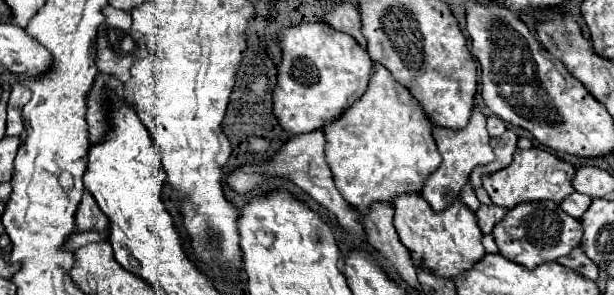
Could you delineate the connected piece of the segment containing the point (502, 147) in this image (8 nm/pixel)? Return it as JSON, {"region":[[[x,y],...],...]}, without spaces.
{"region":[[[505,131],[501,137],[495,137],[491,139],[491,147],[493,147],[493,153],[495,153],[495,161],[489,163],[489,165],[483,165],[483,167],[477,167],[473,173],[471,173],[471,185],[473,189],[481,187],[481,177],[487,175],[487,173],[495,173],[503,167],[507,167],[511,161],[513,161],[513,153],[517,149],[517,135],[513,131]]]}

